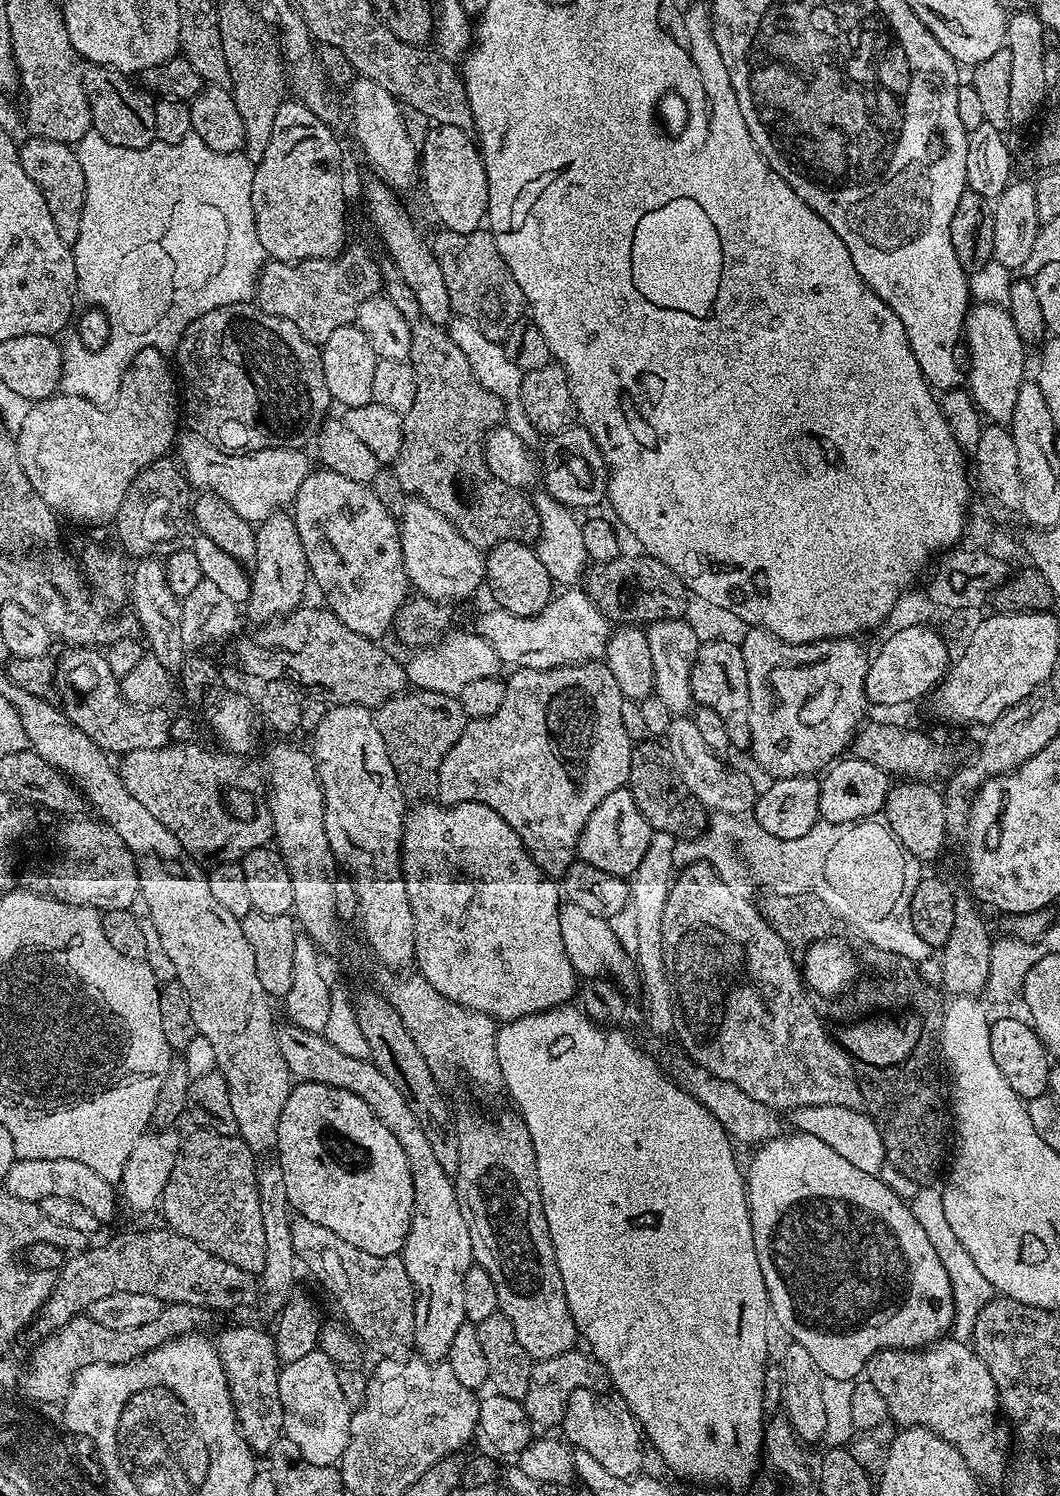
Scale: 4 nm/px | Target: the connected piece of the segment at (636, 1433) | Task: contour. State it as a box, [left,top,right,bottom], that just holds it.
[562,1388,646,1480]

